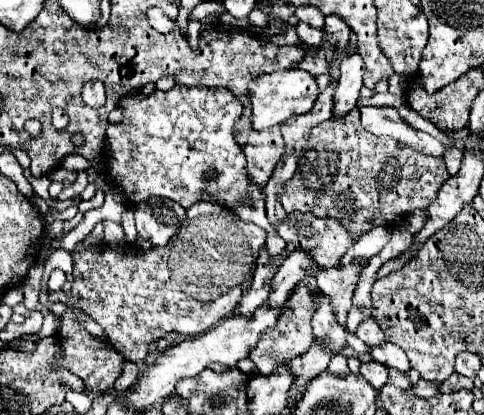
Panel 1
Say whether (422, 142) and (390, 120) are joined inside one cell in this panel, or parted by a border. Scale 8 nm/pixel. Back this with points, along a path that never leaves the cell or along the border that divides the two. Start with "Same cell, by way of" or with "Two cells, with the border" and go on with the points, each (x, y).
Same cell, by way of (404, 133)

